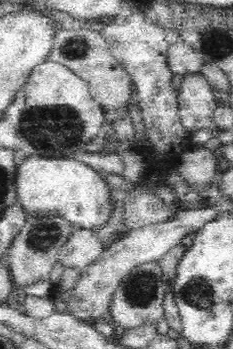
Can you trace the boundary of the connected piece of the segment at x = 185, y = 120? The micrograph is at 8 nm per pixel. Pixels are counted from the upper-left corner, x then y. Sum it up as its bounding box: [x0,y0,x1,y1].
[176,73,216,134]

